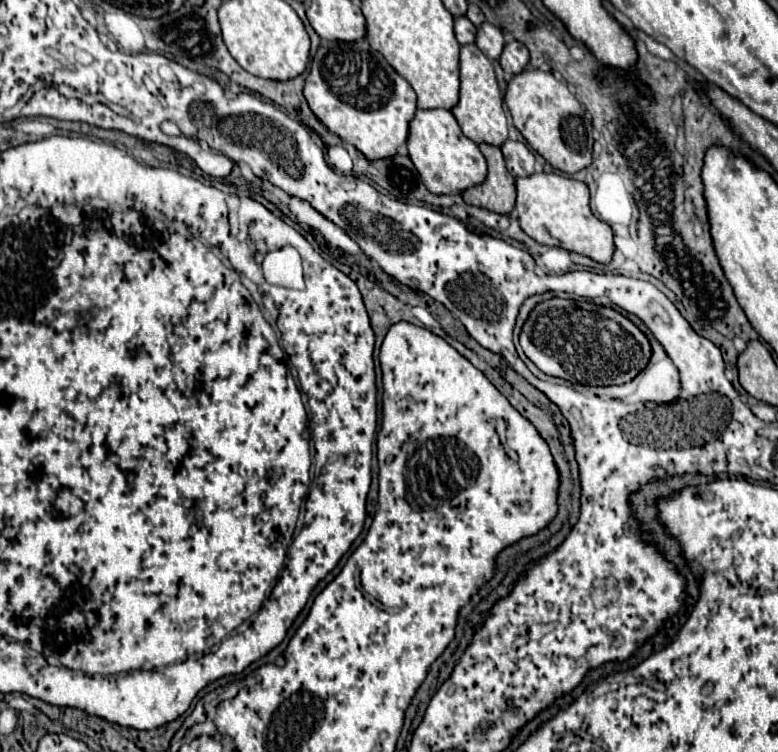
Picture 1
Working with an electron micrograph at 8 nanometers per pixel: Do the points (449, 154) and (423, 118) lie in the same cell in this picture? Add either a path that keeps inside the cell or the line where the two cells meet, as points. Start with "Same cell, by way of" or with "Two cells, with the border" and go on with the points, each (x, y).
Same cell, by way of (448, 153), (436, 148)

